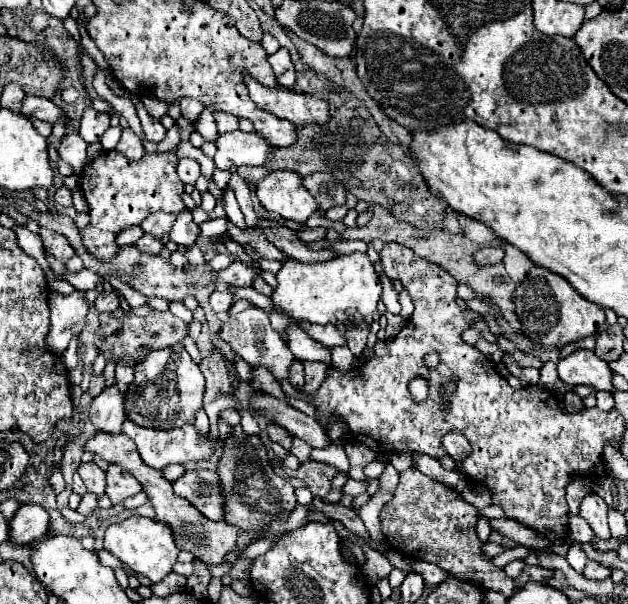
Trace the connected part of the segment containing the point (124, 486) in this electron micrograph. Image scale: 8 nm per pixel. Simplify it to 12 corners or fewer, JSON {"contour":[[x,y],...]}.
{"contour":[[118,464],[106,470],[106,494],[122,504],[142,490]]}

